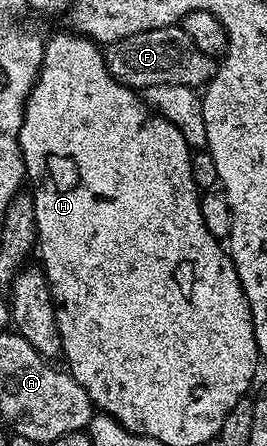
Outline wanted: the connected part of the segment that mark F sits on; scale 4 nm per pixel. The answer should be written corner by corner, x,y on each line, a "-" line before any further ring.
179,24
134,32
134,36
107,43
103,52
104,63
110,76
137,92
143,92
148,86
158,84
182,84
203,88
218,69
217,63
206,52
202,52
202,48
197,48
194,40
186,36

